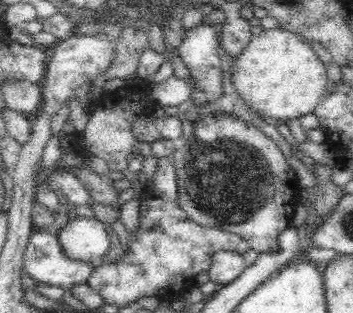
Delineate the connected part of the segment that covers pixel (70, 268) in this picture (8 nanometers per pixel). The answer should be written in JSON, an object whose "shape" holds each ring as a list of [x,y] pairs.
{"shape":[[[34,227],[28,234],[23,268],[38,282],[68,290],[76,284],[86,283],[96,264],[72,260],[64,252],[58,237],[44,228]]]}

